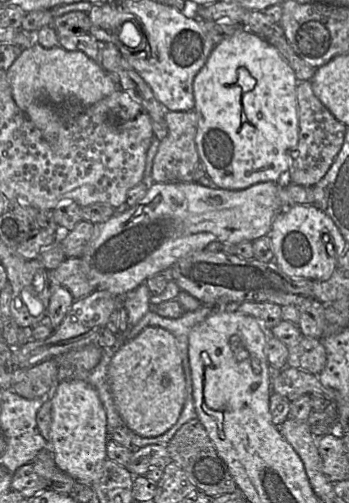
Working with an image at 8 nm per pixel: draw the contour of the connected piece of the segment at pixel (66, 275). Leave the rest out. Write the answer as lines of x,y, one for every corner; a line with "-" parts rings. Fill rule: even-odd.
80,257
66,258
56,269
47,273
50,284
58,284
70,291
77,300
96,290
84,273

